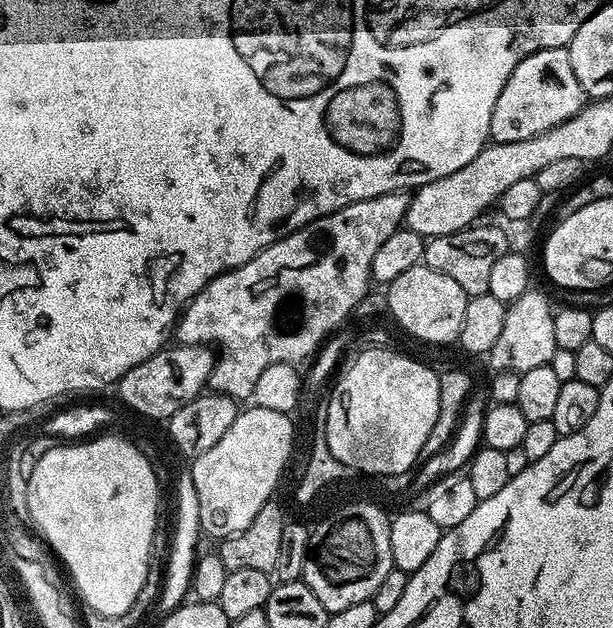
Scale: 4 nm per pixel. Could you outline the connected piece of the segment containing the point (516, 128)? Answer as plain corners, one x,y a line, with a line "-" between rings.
567,47
543,48
518,62
514,66
514,74
506,78
506,86
498,94
498,102
494,102
494,114
490,114
489,137
495,143
522,142
524,138
534,138
534,134
542,134
578,114
584,108
586,97
582,86
578,86
578,78
574,78
574,66
570,66
570,54

